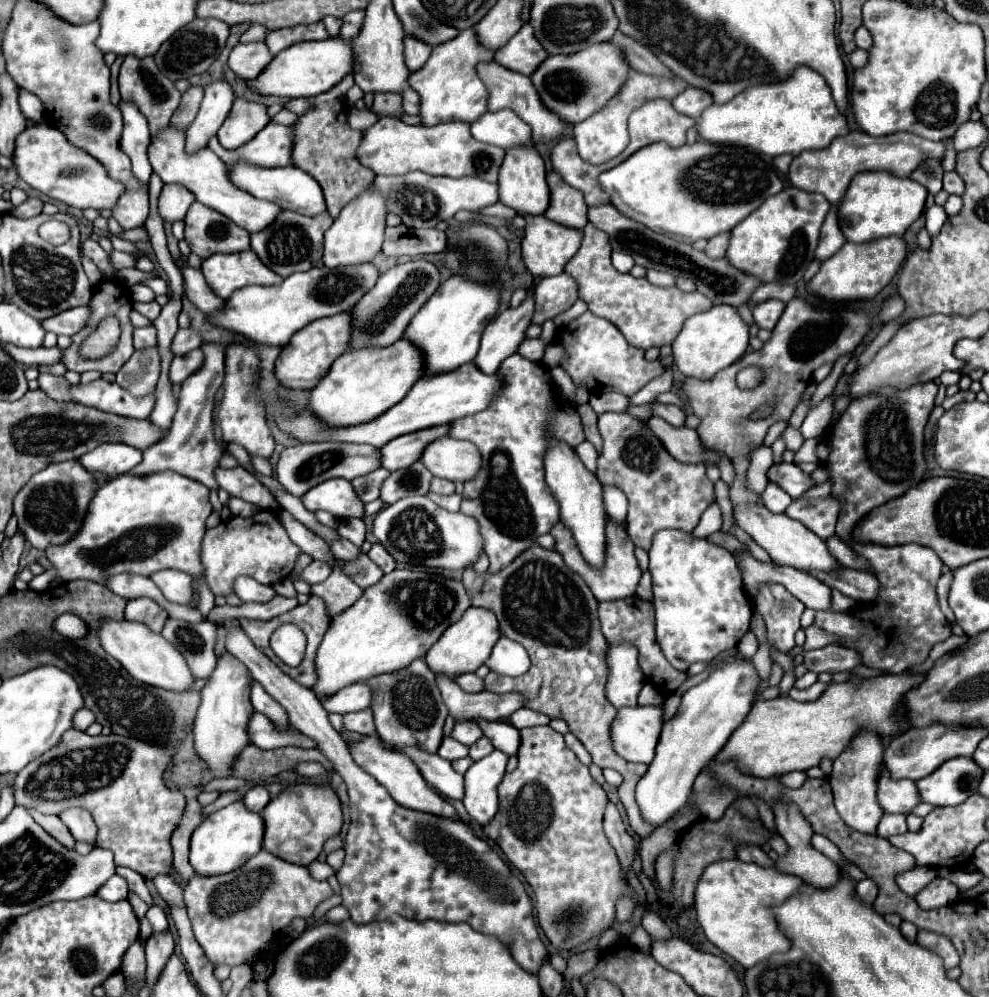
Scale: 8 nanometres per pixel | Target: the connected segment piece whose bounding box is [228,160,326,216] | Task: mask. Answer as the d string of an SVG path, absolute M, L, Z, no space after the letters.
M240 160L240 164L228 166L228 176L230 176L232 184L236 184L240 190L250 192L256 198L264 198L268 202L274 202L282 210L300 212L304 216L316 216L326 210L320 184L316 184L316 180L312 176L308 176L302 168L296 168L296 166L252 168L252 164L244 164L244 160Z

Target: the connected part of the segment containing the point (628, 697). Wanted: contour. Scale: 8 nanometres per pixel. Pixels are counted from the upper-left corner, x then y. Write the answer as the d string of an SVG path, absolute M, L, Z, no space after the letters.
M630 644L624 646L610 646L608 652L608 684L606 696L616 708L636 706L638 692L644 686L644 674L638 668L636 648Z

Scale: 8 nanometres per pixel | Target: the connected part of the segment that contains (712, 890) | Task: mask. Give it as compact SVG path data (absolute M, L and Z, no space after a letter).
M718 860L710 864L696 882L694 908L696 920L706 938L724 954L734 958L744 968L768 960L772 954L786 952L790 948L788 938L778 930L772 914L772 906L784 902L800 888L800 878L780 874L776 868L764 868L756 864L734 860Z

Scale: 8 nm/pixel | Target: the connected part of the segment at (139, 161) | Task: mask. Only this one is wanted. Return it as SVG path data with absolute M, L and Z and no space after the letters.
M122 100L118 104L122 118L124 118L124 134L122 134L122 150L132 160L132 172L140 182L148 182L152 174L152 166L148 162L148 144L150 144L150 132L148 132L148 120L144 114L136 108L136 104L128 104Z

